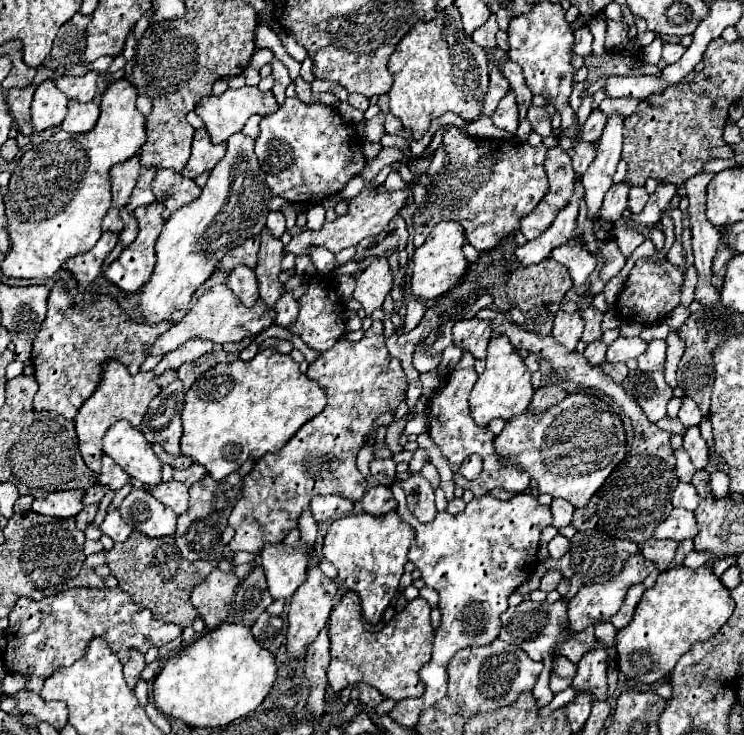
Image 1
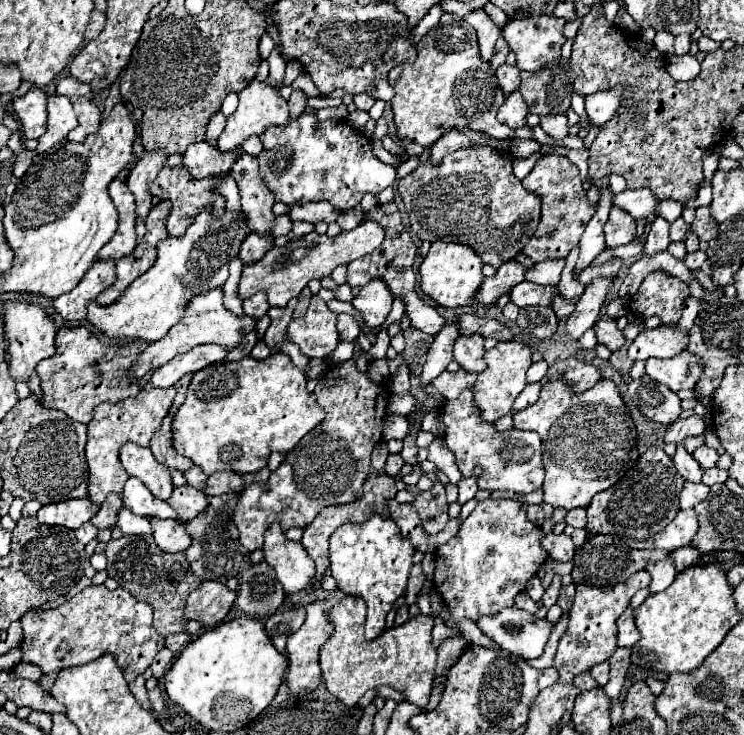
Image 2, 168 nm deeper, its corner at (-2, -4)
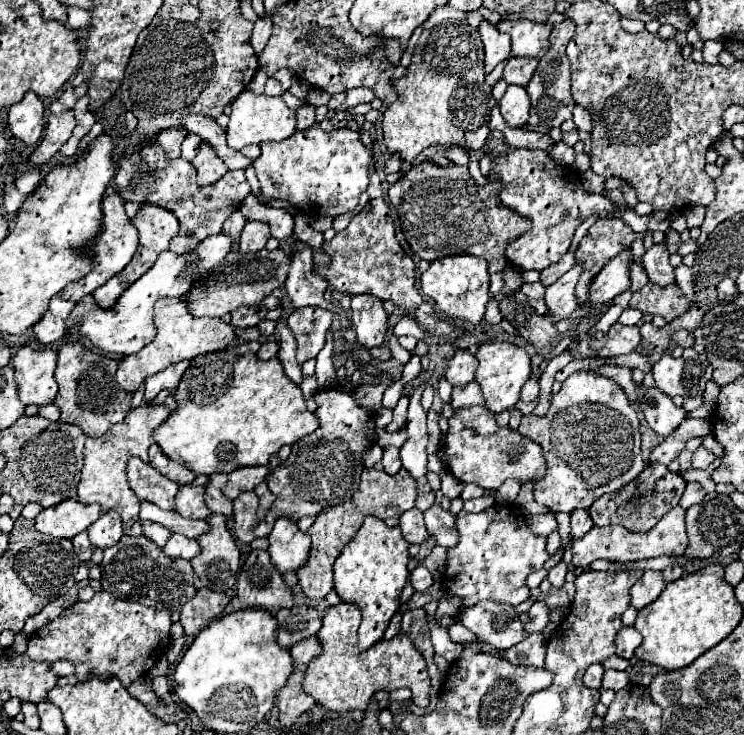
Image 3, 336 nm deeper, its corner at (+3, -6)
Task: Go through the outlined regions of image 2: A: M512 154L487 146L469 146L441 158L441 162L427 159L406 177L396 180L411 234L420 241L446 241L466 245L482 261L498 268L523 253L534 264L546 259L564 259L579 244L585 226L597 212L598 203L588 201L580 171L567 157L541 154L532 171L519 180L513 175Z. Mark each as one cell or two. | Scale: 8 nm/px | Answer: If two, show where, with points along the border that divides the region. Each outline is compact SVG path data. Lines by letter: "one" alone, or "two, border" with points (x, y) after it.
A: two, border (521, 180), (520, 183), (540, 199), (539, 221), (522, 250)

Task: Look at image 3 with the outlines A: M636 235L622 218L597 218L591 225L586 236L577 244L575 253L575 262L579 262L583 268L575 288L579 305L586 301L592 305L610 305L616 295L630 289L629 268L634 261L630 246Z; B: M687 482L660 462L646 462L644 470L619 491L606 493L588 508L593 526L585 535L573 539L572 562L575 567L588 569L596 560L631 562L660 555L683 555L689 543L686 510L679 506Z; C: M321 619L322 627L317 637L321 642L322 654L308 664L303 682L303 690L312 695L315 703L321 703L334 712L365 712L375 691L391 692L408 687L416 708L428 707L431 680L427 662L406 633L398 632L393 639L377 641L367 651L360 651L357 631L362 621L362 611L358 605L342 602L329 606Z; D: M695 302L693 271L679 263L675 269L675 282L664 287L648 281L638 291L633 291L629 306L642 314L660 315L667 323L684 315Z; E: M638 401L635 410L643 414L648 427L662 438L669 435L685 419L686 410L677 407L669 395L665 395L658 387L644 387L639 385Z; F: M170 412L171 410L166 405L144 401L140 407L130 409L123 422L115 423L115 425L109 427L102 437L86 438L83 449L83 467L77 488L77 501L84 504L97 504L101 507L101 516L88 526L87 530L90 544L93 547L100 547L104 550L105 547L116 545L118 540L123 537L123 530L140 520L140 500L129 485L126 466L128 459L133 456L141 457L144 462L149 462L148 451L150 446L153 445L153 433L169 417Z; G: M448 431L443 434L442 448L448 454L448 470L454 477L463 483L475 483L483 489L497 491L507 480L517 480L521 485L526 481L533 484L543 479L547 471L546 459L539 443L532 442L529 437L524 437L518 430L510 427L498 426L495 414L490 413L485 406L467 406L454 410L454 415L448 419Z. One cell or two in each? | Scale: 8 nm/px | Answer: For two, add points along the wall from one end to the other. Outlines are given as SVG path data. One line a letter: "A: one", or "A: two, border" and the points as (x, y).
A: two, border (629, 249), (627, 248), (616, 254), (591, 279), (587, 287), (587, 300)
B: two, border (678, 506), (668, 510), (652, 528), (645, 532), (633, 532), (621, 524), (593, 526)
C: one
D: two, border (675, 282), (683, 296), (691, 304)
E: one
F: two, border (101, 514), (105, 510), (115, 510), (119, 514), (124, 528)
G: one

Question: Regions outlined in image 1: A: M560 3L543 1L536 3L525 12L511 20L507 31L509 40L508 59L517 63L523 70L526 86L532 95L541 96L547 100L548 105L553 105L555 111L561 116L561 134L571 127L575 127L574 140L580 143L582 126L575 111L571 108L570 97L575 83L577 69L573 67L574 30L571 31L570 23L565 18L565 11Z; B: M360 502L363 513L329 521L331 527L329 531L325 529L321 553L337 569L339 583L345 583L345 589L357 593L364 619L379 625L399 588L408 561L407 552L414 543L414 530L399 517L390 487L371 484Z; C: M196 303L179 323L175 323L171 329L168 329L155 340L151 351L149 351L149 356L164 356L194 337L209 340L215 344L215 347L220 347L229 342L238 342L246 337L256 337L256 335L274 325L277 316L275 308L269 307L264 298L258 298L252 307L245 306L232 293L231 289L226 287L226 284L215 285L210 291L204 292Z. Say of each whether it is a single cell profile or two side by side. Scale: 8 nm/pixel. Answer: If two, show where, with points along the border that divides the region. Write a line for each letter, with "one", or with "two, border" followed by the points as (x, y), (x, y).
A: one
B: two, border (395, 510), (391, 509), (380, 515), (363, 512)
C: one

